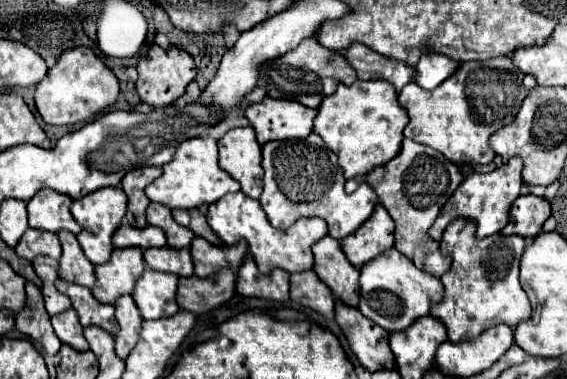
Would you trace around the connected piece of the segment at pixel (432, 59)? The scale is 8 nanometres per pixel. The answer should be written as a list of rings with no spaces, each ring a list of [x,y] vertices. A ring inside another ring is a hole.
[[[424,52],[416,66],[416,84],[420,84],[426,90],[434,90],[438,84],[448,80],[458,70],[458,66],[460,62],[444,54]]]

